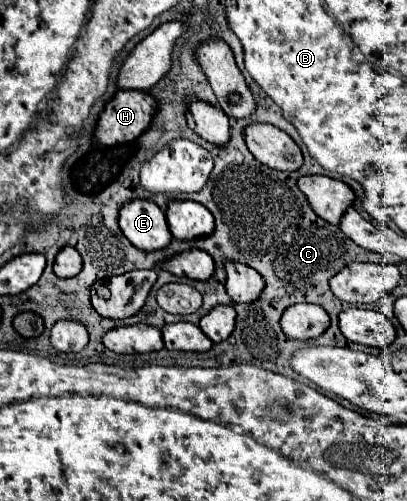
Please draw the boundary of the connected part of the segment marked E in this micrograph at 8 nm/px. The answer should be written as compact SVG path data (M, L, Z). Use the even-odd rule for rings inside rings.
M135 199L123 205L119 213L119 227L131 245L145 253L165 249L173 239L165 213L153 201Z

